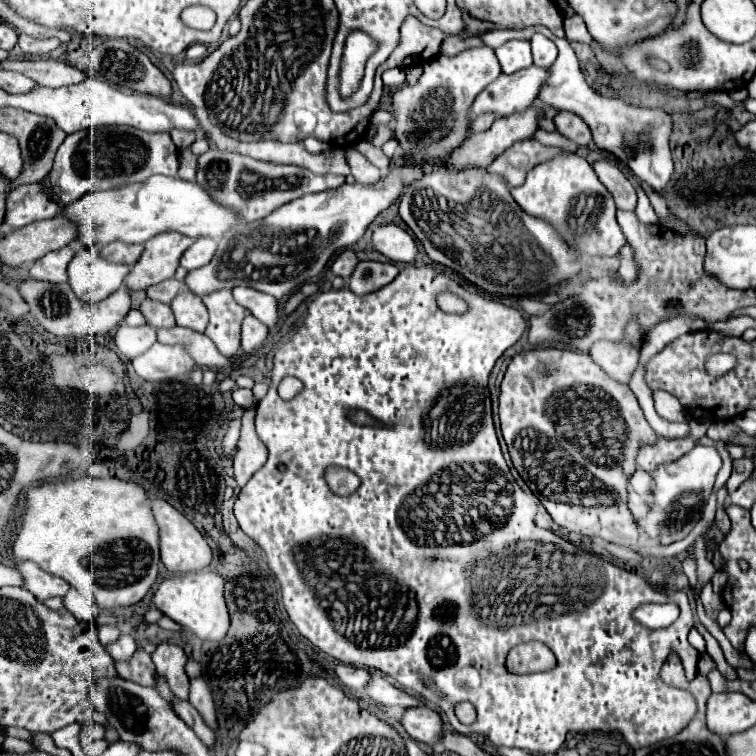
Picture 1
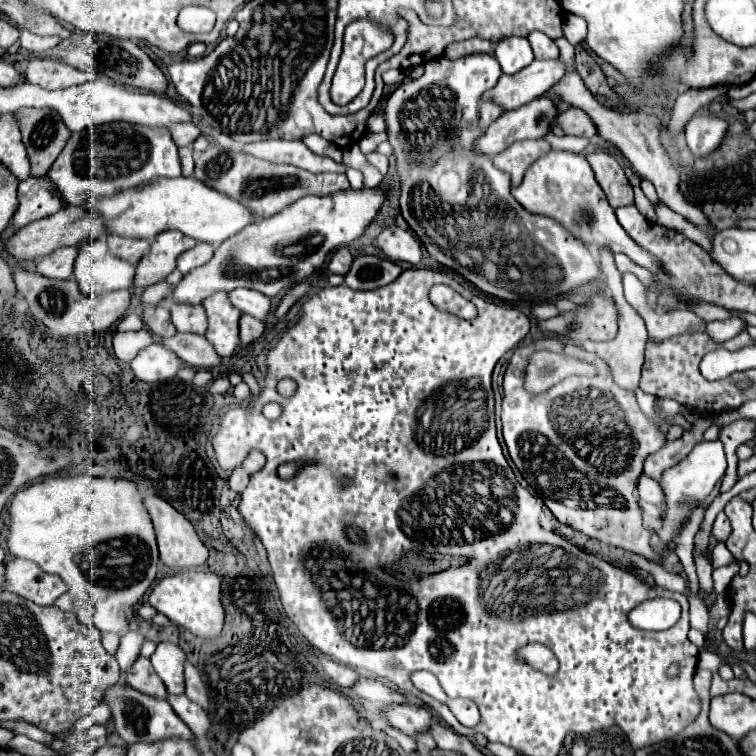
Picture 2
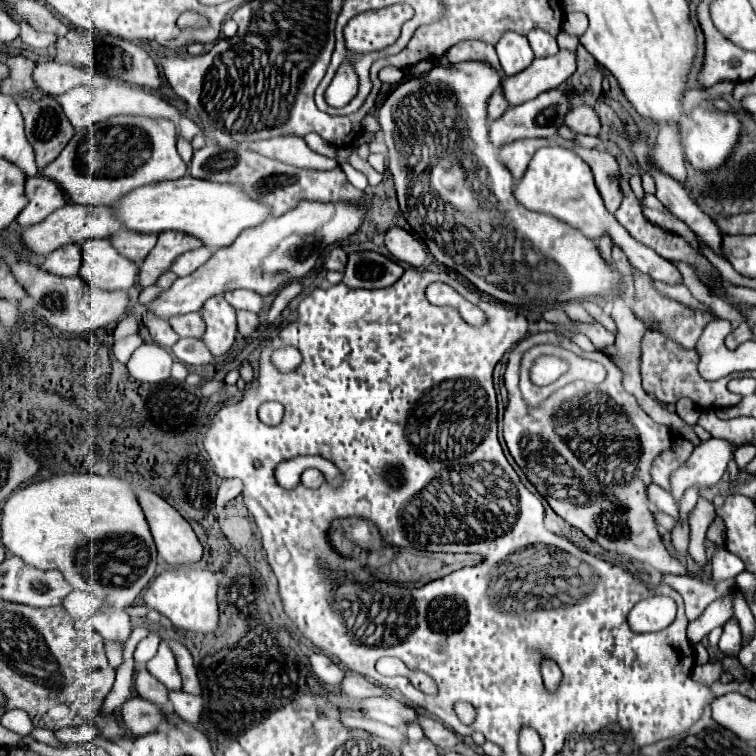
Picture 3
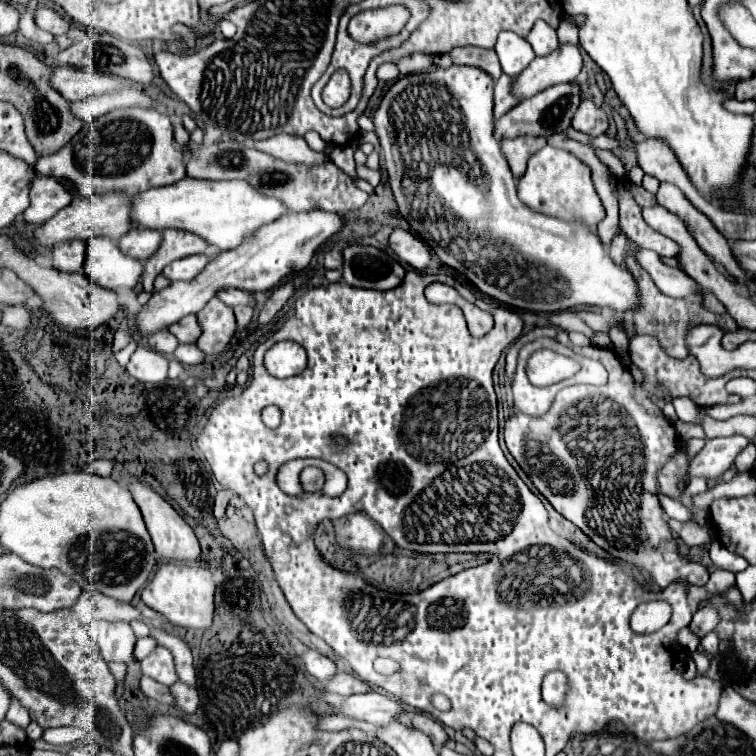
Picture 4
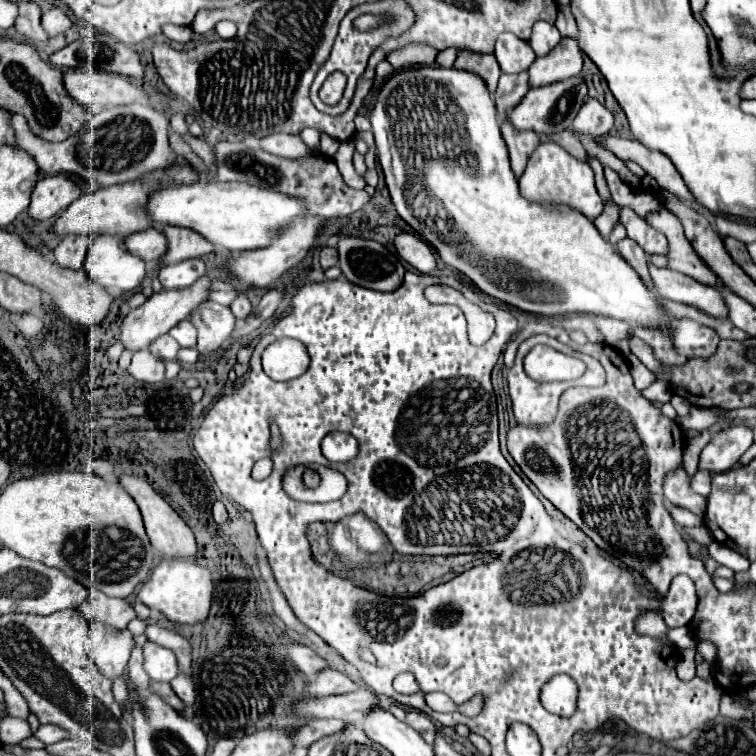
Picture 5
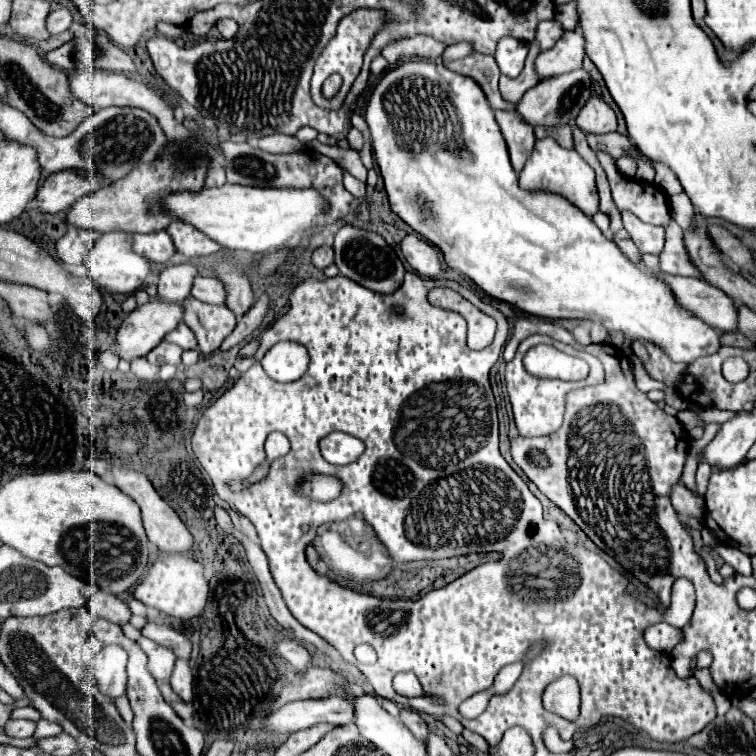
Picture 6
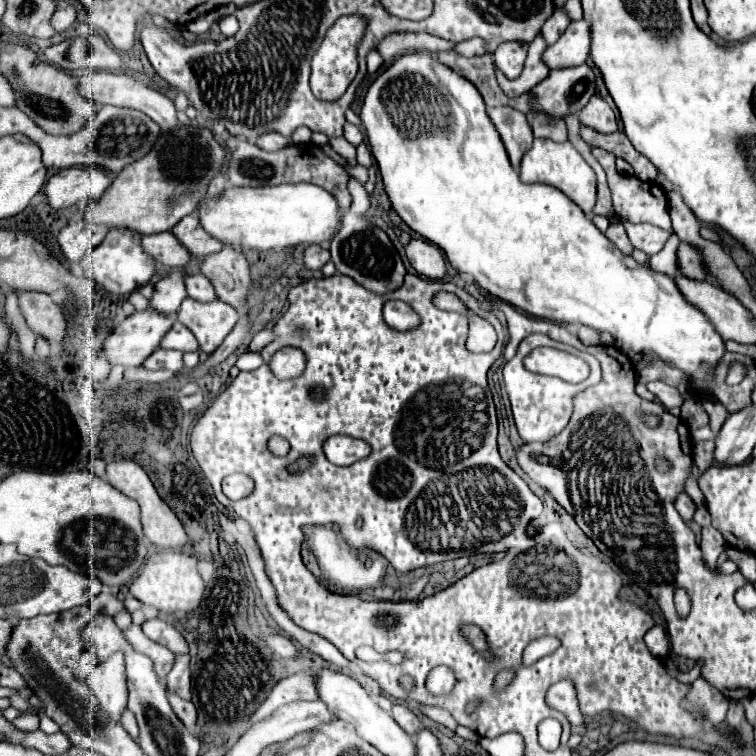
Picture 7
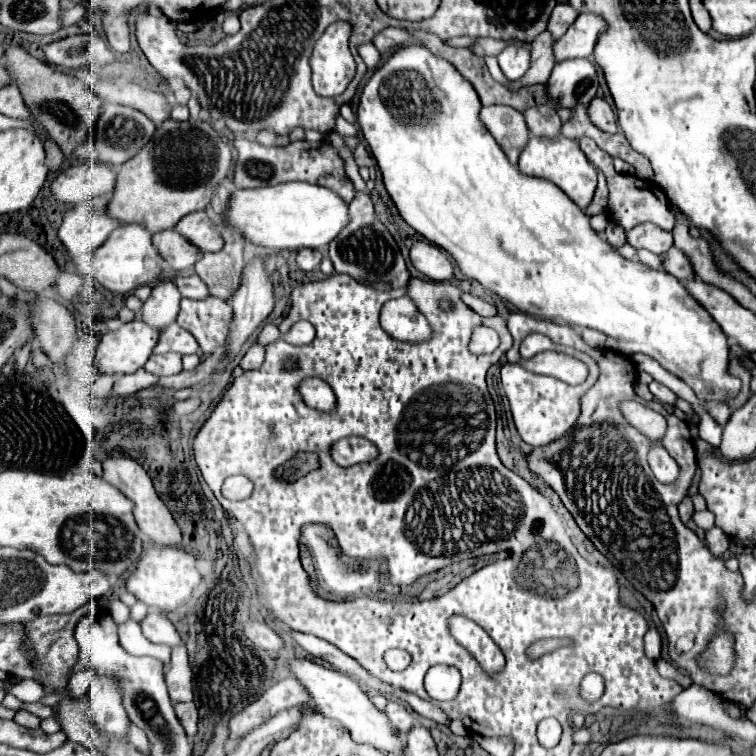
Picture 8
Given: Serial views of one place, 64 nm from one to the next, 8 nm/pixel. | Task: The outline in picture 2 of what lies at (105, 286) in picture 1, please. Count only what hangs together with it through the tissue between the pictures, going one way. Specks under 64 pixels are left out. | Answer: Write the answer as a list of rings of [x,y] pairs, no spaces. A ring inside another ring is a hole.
[[[106,238],[88,240],[80,246],[74,262],[74,280],[84,296],[102,296],[114,290],[130,288],[134,266],[116,260],[106,246]]]

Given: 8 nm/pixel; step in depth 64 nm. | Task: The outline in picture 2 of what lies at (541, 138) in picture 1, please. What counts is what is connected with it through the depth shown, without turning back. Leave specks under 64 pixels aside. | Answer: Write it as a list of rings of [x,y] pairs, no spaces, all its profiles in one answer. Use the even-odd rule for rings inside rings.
[[[548,132],[544,140],[548,140],[548,144],[554,150],[568,150],[568,152],[582,152],[588,146],[588,140],[580,140],[574,136],[556,136],[552,132]]]

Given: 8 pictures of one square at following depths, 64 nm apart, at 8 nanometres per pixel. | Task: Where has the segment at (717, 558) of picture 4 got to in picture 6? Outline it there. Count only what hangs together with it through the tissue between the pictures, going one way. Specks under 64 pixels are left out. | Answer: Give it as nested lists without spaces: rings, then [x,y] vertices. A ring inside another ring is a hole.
[[[716,544],[716,546],[714,546],[714,552],[716,552],[726,564],[730,564],[730,566],[736,570],[736,574],[752,576],[750,556],[742,554],[740,550],[736,550],[736,548],[732,548],[732,546],[726,546],[726,544]]]

